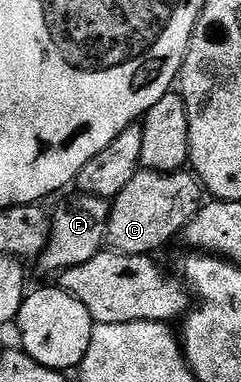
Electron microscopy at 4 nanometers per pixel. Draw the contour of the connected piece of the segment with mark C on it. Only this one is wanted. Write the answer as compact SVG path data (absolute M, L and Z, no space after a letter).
M144 169L131 177L131 182L124 187L123 193L119 193L111 201L109 208L109 224L107 225L107 243L112 250L124 255L147 255L152 256L153 251L165 247L173 238L180 236L185 227L199 213L203 206L203 188L200 179L193 174L192 170L182 169L179 171L146 171Z

